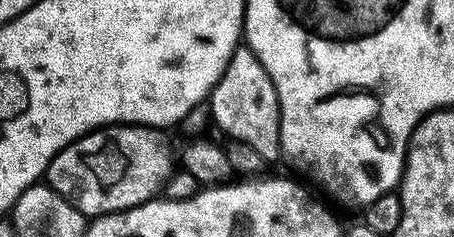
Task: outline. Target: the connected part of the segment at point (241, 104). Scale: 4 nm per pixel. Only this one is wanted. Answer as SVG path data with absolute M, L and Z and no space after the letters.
M238 46L233 51L219 82L213 88L212 100L213 120L229 138L251 146L251 150L258 152L265 162L282 155L281 103L277 100L277 91L267 70L252 48Z

